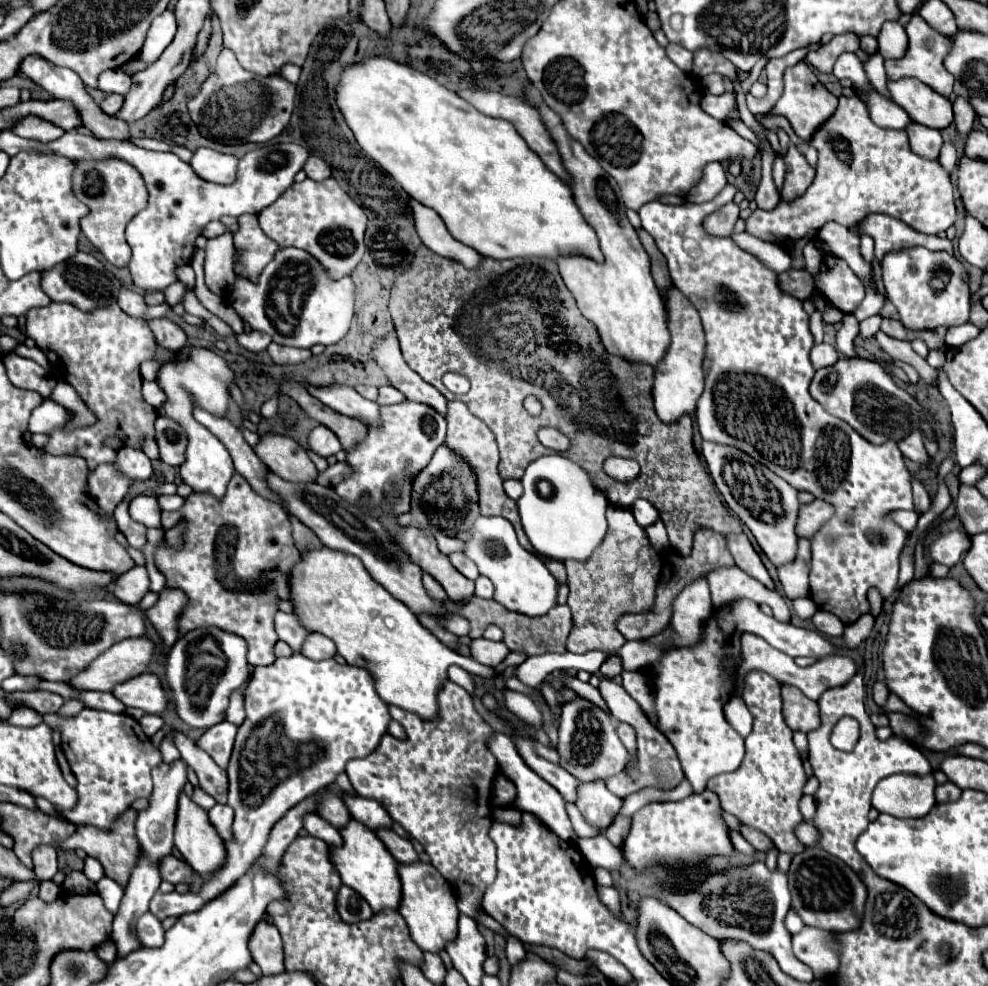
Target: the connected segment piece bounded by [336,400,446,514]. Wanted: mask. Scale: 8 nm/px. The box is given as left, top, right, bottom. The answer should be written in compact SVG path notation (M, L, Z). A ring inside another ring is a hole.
M402 402L382 406L382 428L370 428L368 438L348 450L346 462L354 466L354 474L336 486L340 498L354 504L354 494L370 492L382 512L404 514L410 510L412 476L430 462L436 448L446 438L446 420L430 406L418 402Z

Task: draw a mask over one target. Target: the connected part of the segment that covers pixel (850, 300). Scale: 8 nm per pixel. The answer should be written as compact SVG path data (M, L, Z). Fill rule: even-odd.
M830 258L828 264L822 266L820 274L816 274L814 278L826 294L828 302L844 314L854 312L864 300L864 286L860 278L840 258Z

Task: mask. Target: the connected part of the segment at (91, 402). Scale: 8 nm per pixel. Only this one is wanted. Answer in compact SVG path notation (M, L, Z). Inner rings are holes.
M52 302L46 308L34 308L26 316L26 336L30 336L36 346L46 354L58 358L58 372L62 378L74 386L86 406L98 416L98 424L80 428L74 432L64 432L64 428L56 428L50 432L50 440L44 446L50 454L76 454L86 458L88 468L96 468L102 462L112 462L114 448L104 446L106 436L118 436L124 446L140 448L142 436L154 436L154 420L158 418L156 412L150 412L148 402L142 396L142 376L140 364L144 360L154 358L156 342L164 348L178 352L186 344L184 330L168 318L154 318L152 332L146 320L128 316L118 304L96 308L94 310L94 342L98 346L84 346L86 342L86 312L78 310L74 304L68 302Z

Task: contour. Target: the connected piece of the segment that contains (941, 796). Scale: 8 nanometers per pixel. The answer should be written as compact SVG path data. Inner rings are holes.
M946 782L946 784L940 784L936 786L936 800L938 802L954 802L962 796L962 790L958 786L954 786L954 782Z

